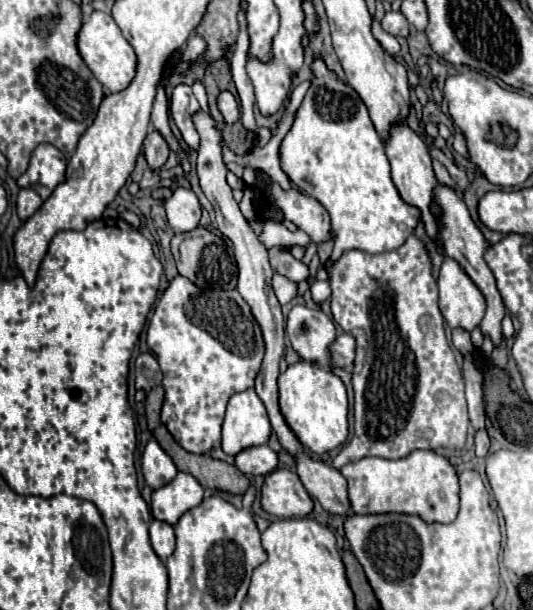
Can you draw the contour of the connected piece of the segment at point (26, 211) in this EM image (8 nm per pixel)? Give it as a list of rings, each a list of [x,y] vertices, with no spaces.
[[[22,188],[20,190],[18,200],[16,200],[16,212],[18,212],[18,218],[22,222],[28,220],[40,206],[42,206],[42,198],[32,188]]]

